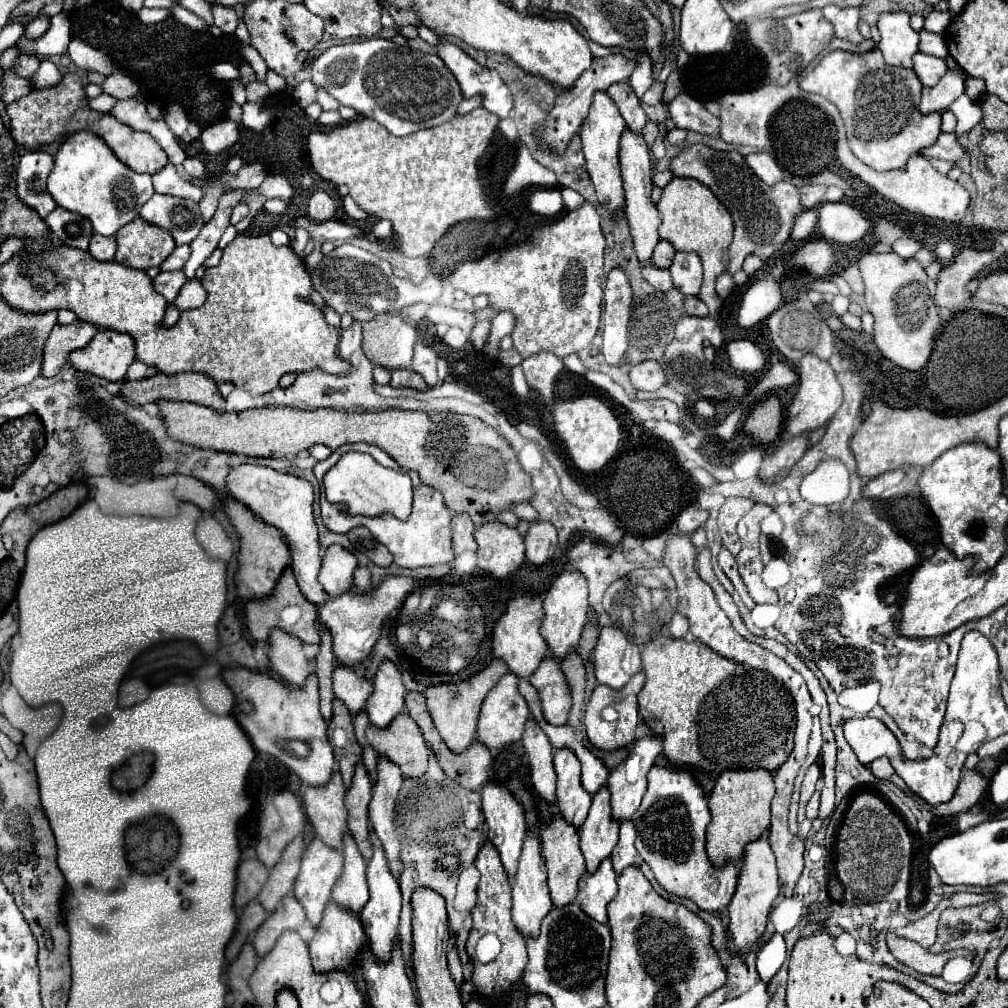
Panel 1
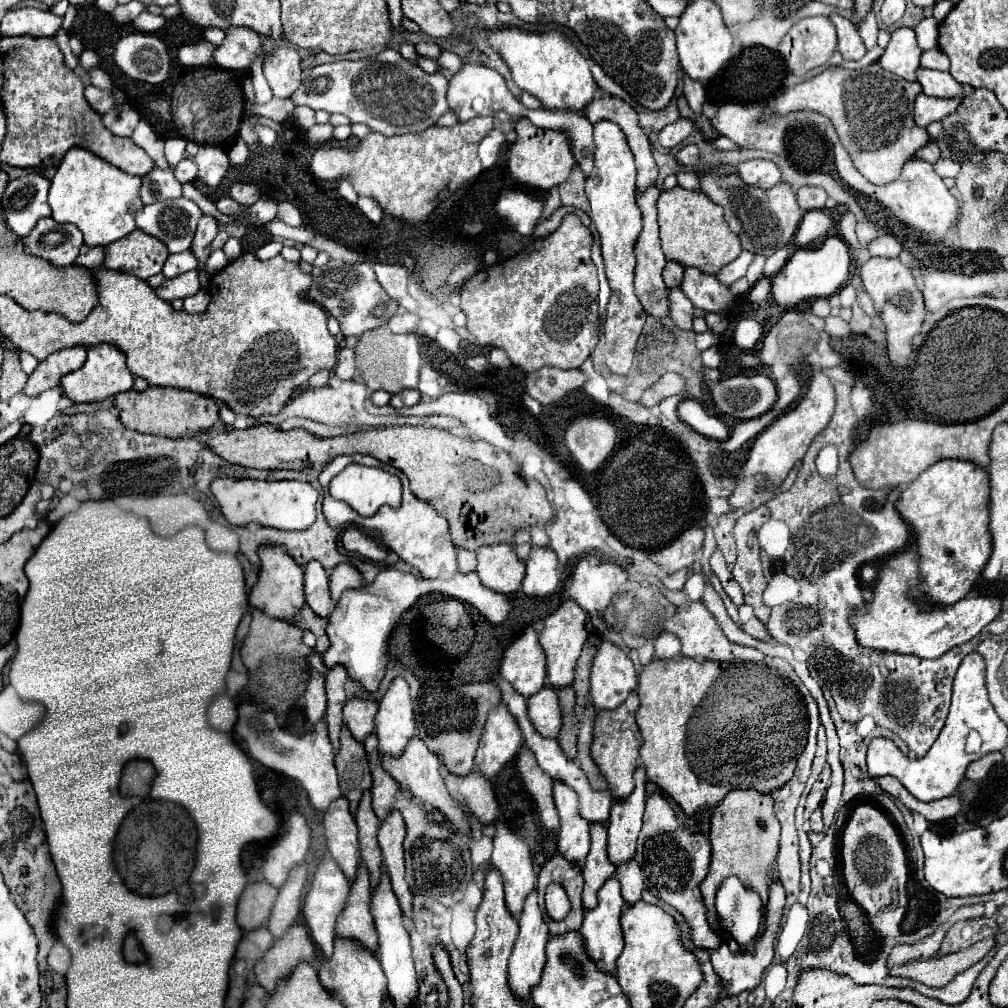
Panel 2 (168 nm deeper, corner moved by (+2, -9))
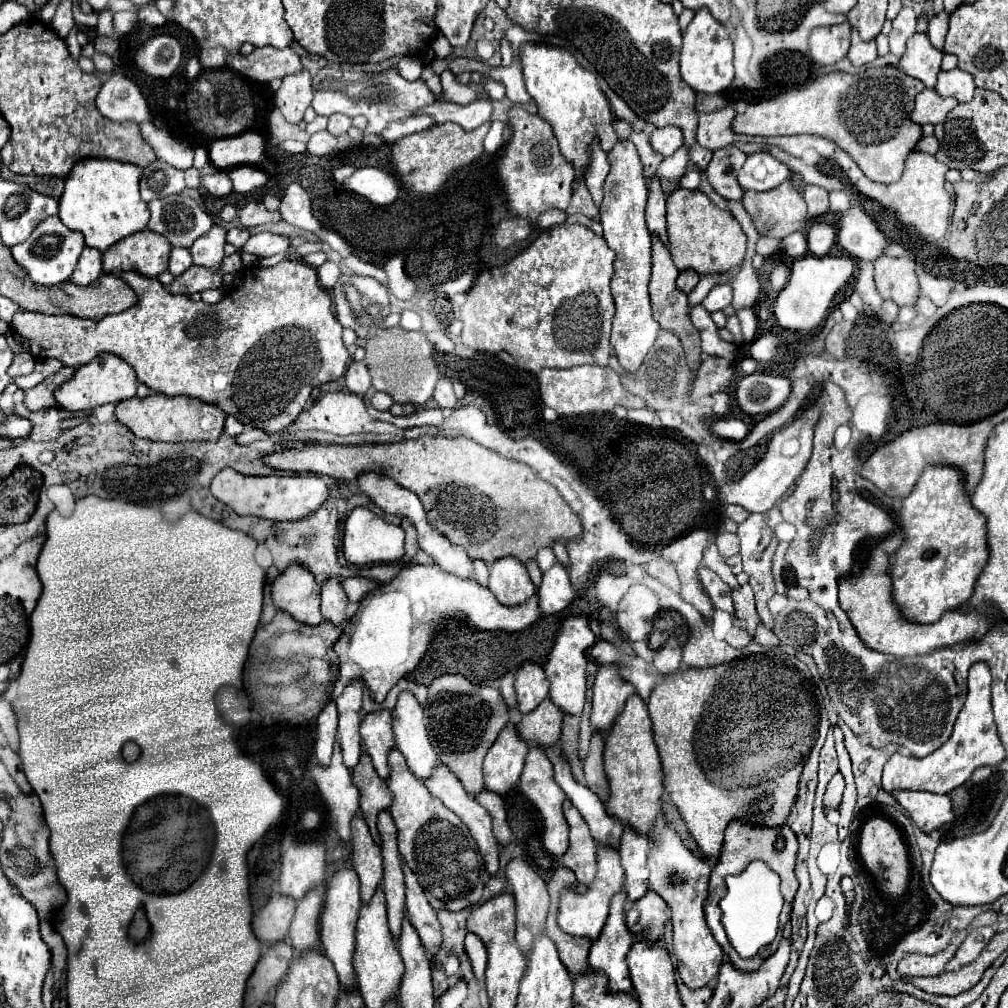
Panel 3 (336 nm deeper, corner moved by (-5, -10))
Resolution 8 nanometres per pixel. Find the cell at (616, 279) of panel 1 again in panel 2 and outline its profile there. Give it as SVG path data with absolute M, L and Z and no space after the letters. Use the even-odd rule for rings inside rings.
M600 120L598 124L594 124L594 142L596 142L594 172L586 180L586 196L592 206L590 218L600 236L604 270L612 290L606 320L604 320L606 366L614 374L628 374L634 360L636 342L644 330L646 316L648 316L644 314L644 308L640 306L640 300L634 294L634 266L636 266L634 244L642 230L642 212L636 206L636 194L634 194L636 166L634 166L634 154L618 124L610 120Z

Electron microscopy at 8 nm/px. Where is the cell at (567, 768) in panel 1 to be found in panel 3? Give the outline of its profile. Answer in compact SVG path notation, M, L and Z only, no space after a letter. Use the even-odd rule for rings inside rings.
M569 799L563 803L563 813L571 827L571 835L569 835L569 847L561 857L561 863L575 873L579 883L589 885L597 871L597 859L595 859L597 843L595 839L591 839L587 823L583 823L583 817L579 815L579 811L575 811Z

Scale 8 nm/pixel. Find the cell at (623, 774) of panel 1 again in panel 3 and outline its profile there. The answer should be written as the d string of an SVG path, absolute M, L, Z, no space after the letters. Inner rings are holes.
M631 825L623 827L621 843L619 843L619 855L621 855L621 867L625 871L625 893L629 901L635 901L643 897L643 891L649 887L649 869L647 869L647 845L649 839Z

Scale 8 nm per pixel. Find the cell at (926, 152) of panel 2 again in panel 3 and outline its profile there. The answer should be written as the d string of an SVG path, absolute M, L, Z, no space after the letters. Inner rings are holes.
M935 135L931 137L923 137L919 143L917 143L917 149L923 151L923 153L929 153L929 155L935 155L937 149L939 149L939 141Z

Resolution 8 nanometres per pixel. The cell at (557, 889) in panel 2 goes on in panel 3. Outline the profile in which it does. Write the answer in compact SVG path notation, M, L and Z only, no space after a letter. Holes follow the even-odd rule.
M599 845L597 847L597 875L593 883L589 885L587 893L577 893L574 886L567 887L561 893L559 901L559 927L575 937L589 937L591 941L599 937L599 931L603 929L603 923L609 915L609 901L615 893L623 889L623 869L619 863L619 853L615 847Z

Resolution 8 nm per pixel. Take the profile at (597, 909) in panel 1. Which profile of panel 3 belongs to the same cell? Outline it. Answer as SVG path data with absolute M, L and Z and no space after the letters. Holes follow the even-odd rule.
M623 891L611 899L611 911L605 927L589 949L589 965L609 975L611 987L615 987L615 991L633 989L627 969L627 953L629 945L635 941L635 935L631 935L631 931L627 929L625 905L627 895Z

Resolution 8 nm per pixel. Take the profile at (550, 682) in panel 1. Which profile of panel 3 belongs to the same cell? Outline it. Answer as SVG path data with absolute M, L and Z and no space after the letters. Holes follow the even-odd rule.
M543 699L537 709L523 715L517 729L525 741L535 741L541 747L555 745L561 737L563 711L551 703L551 699Z

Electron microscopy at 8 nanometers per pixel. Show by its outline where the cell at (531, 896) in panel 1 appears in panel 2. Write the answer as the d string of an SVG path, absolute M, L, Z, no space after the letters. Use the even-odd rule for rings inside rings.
M532 892L526 902L524 902L524 912L522 916L518 918L520 922L520 934L518 934L518 940L514 944L514 952L510 956L510 970L508 970L508 982L510 982L510 990L512 994L518 998L518 1000L524 1000L524 1002L532 1002L530 1000L530 992L532 988L540 982L542 978L542 970L546 966L546 942L550 938L548 934L548 926L544 924L542 920L542 910L538 906L538 894Z

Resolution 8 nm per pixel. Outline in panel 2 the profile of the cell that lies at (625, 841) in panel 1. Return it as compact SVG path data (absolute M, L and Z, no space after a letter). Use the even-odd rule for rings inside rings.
M626 862L616 868L618 880L622 884L622 898L626 900L628 906L634 906L636 902L642 900L642 890L644 890L644 878L642 870L636 862Z

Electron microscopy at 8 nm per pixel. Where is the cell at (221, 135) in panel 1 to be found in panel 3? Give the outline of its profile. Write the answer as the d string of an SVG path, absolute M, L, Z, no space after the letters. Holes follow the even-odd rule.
M217 171L217 173L211 173L211 175L203 175L201 183L215 197L225 197L233 191L233 183L231 183L227 171Z

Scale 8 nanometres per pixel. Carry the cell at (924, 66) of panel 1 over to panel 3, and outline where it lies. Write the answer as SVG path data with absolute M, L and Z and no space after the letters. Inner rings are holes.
M961 69L939 71L935 91L937 91L941 97L955 97L957 101L965 103L965 101L971 101L971 99L973 99L975 83L973 83L971 75L967 75L967 73L961 71Z

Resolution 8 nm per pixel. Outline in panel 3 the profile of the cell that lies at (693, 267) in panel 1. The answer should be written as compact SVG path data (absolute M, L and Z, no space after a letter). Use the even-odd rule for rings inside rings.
M717 285L713 291L703 299L703 307L713 313L713 311L723 311L731 303L731 285Z

